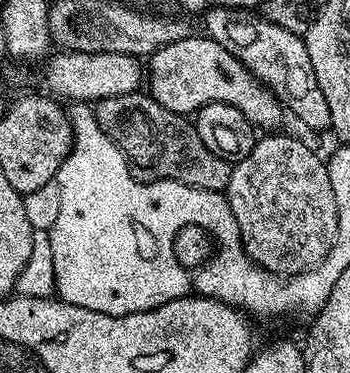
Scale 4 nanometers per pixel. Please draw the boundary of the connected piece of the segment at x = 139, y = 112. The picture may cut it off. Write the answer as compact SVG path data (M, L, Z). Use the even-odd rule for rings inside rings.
M135 92L102 98L94 106L94 115L100 128L118 145L120 152L126 157L127 163L139 179L157 180L163 178L180 184L188 184L192 188L225 191L230 179L232 163L208 152L204 140L200 140L194 123L189 117L164 108L156 99L150 97L149 93Z

